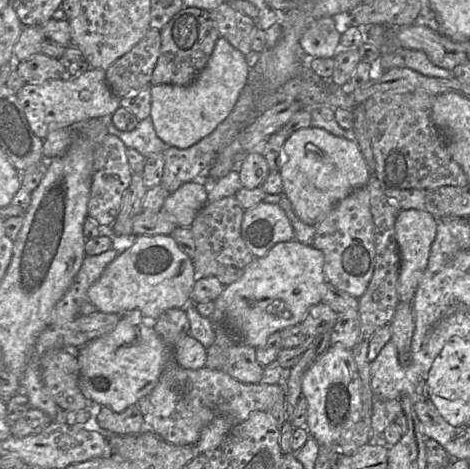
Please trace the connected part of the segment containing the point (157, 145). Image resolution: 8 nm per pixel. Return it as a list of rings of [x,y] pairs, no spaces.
[[[148,117],[140,120],[136,128],[123,132],[108,123],[108,133],[119,138],[126,148],[133,148],[148,158],[154,153],[163,153],[169,148],[156,134],[152,120]]]

